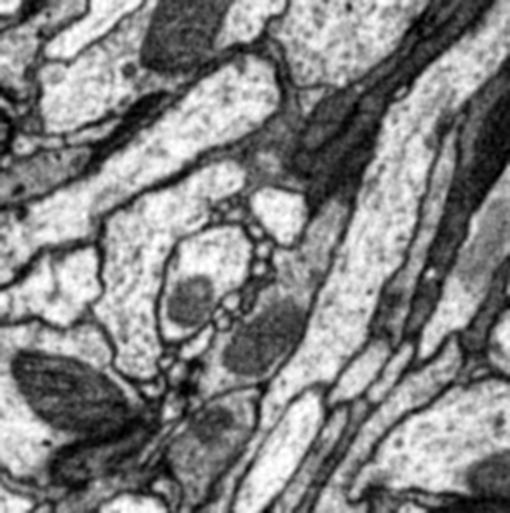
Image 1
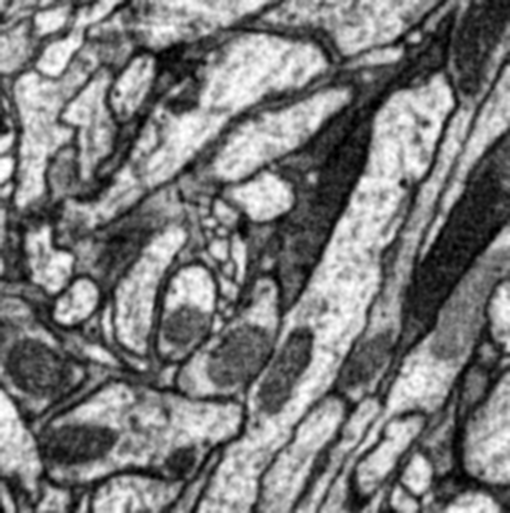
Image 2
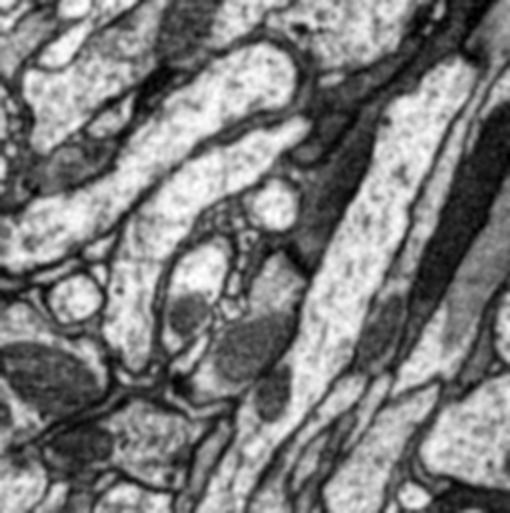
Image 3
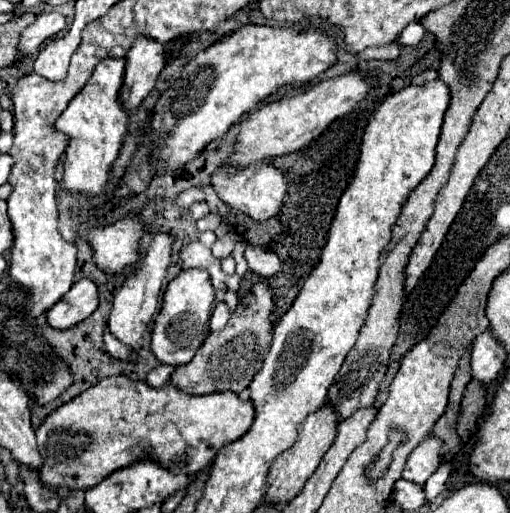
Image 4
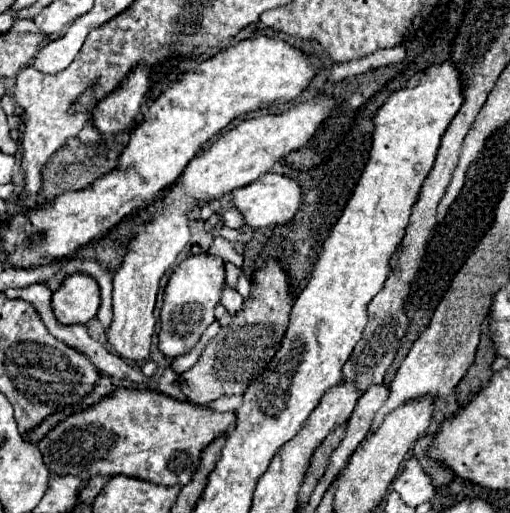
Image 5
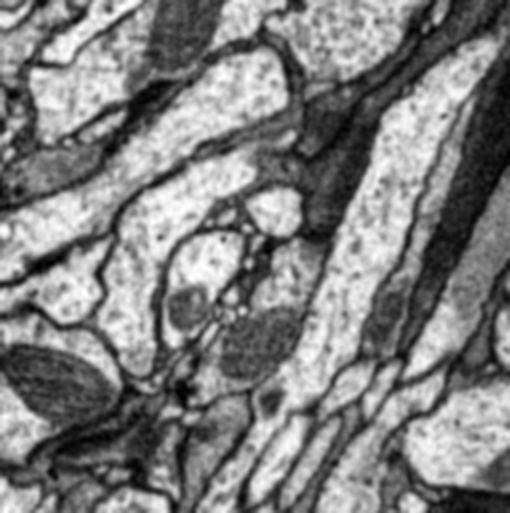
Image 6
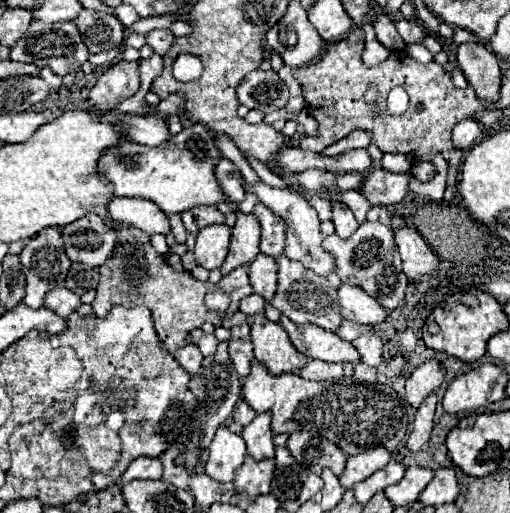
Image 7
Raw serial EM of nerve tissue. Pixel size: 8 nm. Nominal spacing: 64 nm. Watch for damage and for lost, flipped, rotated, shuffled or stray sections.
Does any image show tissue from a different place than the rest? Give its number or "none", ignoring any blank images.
7

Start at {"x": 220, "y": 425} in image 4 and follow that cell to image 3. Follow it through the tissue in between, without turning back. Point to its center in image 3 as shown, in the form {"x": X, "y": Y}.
{"x": 155, "y": 445}

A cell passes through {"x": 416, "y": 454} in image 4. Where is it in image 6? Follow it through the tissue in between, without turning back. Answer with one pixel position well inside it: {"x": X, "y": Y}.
{"x": 410, "y": 504}

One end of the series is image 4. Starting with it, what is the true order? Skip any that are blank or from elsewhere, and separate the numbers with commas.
4, 2, 5, 3, 6, 1

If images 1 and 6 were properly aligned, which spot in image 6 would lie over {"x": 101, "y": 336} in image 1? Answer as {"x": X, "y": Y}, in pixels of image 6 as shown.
{"x": 101, "y": 336}

